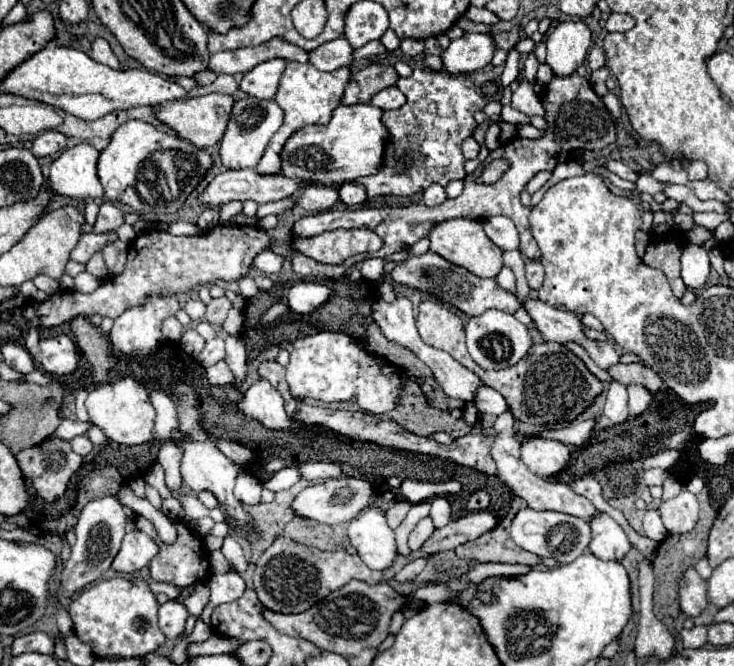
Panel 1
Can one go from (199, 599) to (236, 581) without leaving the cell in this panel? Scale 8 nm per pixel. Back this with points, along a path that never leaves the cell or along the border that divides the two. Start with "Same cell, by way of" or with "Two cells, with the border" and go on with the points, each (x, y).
Two cells, with the border (199, 618), (200, 615), (203, 613), (203, 610), (207, 607), (207, 604), (209, 604), (210, 600), (210, 588), (208, 585), (208, 581)

